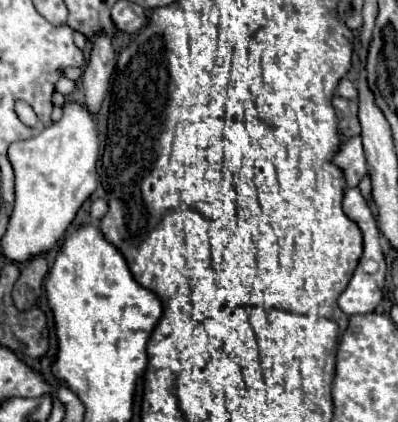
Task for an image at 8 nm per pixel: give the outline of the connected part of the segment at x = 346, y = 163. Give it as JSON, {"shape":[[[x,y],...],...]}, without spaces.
{"shape":[[[351,137],[347,139],[339,151],[333,157],[333,163],[343,171],[347,187],[357,187],[361,177],[367,173],[365,165],[365,155],[363,155],[363,145],[361,137]]]}

